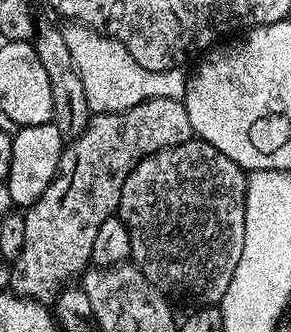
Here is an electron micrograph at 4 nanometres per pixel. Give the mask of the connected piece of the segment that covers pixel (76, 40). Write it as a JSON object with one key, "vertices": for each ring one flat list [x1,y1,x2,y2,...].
{"vertices":[[67,22,61,28,73,66,81,76,85,88,85,102,93,114,100,112,124,112,149,98,173,98,182,100,187,89,187,76,182,67,170,68,164,72,150,72,145,66,137,66,133,54,121,46,121,42,101,32,94,32,83,24]]}

